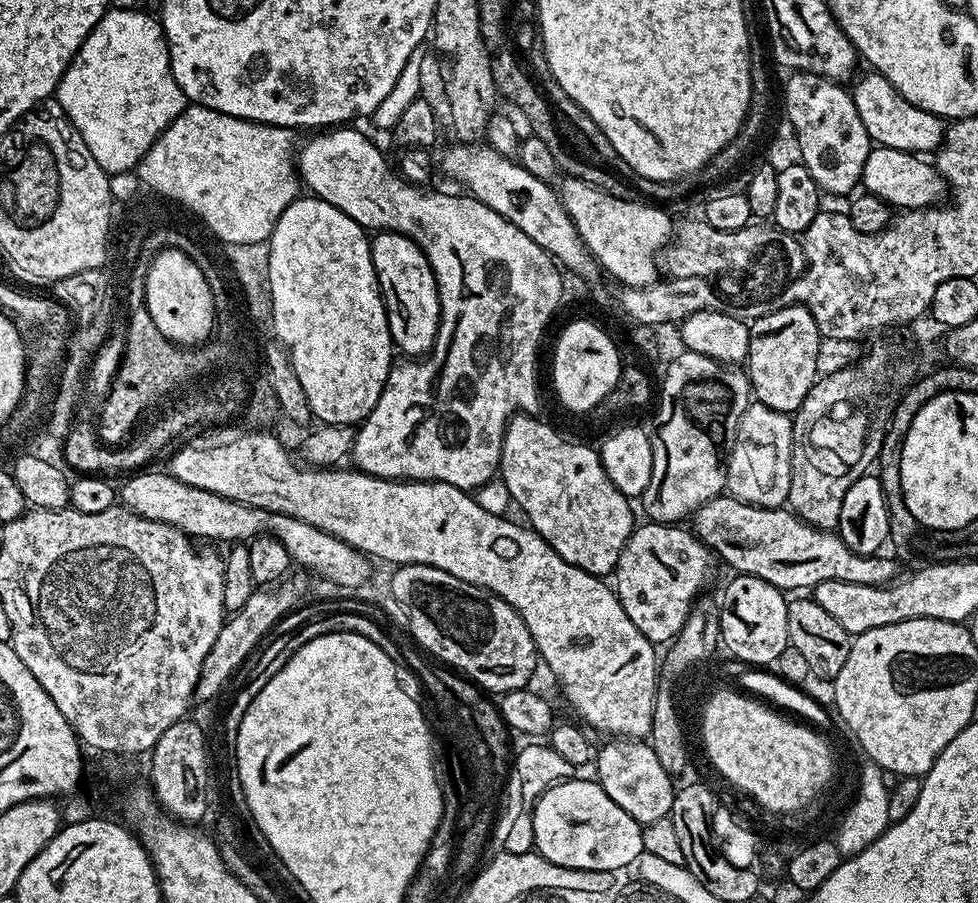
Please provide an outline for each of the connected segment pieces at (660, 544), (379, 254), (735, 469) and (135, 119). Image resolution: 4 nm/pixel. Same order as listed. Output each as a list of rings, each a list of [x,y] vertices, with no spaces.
[[[644,522],[641,528],[639,525],[626,542],[614,573],[614,591],[622,610],[657,646],[675,640],[712,572],[713,553],[687,527],[680,527],[684,526],[651,522]]]
[[[378,232],[371,237],[370,243],[376,281],[380,283],[380,295],[384,298],[393,345],[409,357],[419,357],[431,349],[440,329],[440,293],[436,291],[432,268],[423,250],[408,236],[397,232]]]
[[[749,403],[748,409],[742,414],[742,422],[738,422],[738,430],[736,437],[732,443],[732,447],[726,453],[726,492],[727,495],[738,498],[744,504],[753,504],[759,508],[778,508],[787,501],[788,491],[790,490],[790,474],[792,467],[790,466],[790,454],[792,453],[792,416],[786,412],[778,410],[770,410],[770,406],[765,404]]]
[[[116,6],[109,7],[98,26],[90,30],[86,42],[76,51],[76,57],[64,71],[54,96],[86,142],[90,154],[94,154],[98,166],[109,174],[132,172],[155,140],[186,107],[184,91],[178,86],[170,66],[163,24],[155,15],[147,16],[132,8]]]

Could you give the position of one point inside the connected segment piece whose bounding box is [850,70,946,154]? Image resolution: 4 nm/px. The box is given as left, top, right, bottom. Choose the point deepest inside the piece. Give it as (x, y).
(891, 122)

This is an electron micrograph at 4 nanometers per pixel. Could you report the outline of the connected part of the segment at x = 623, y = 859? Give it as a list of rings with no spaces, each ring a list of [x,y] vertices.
[[[573,778],[571,780],[562,780],[552,788],[547,788],[538,799],[536,799],[536,807],[532,809],[532,821],[534,822],[534,838],[536,839],[534,848],[540,855],[544,856],[550,862],[554,862],[563,868],[577,868],[578,870],[594,870],[595,872],[618,872],[628,870],[639,861],[641,852],[644,851],[642,846],[642,834],[640,833],[641,824],[634,818],[630,818],[630,814],[626,814],[626,810],[622,810],[622,806],[618,806],[618,802],[614,802],[610,798],[610,794],[606,794],[606,790],[602,790],[602,786],[595,779],[579,780]]]

